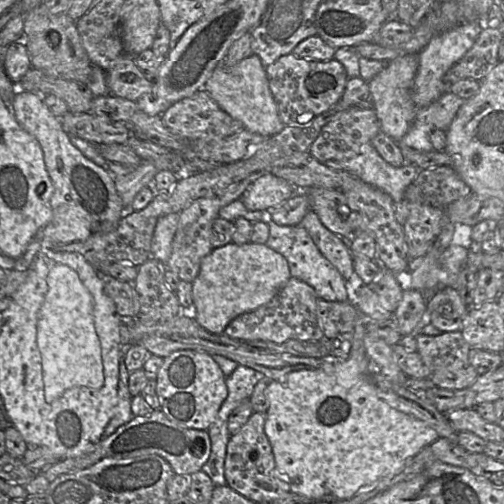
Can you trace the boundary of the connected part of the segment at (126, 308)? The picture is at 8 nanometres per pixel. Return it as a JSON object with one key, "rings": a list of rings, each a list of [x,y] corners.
{"rings":[[[100,274],[105,293],[113,300],[121,316],[137,317],[140,299],[132,283],[118,280],[107,274]]]}

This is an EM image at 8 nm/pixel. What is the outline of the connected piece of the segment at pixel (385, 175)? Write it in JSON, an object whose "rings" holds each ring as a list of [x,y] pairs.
{"rings":[[[371,142],[366,143],[360,153],[346,160],[322,162],[336,170],[343,170],[388,194],[396,204],[403,201],[406,189],[420,173],[420,168],[411,163],[394,167],[385,161]]]}

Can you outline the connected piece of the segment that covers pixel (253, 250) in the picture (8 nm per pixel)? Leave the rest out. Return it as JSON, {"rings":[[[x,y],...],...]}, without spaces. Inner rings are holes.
{"rings":[[[250,241],[243,245],[237,245],[231,242],[222,247],[213,248],[202,259],[199,274],[192,283],[192,315],[210,333],[222,334],[227,325],[237,316],[270,302],[290,277],[290,268],[285,257],[266,244],[256,244]]]}

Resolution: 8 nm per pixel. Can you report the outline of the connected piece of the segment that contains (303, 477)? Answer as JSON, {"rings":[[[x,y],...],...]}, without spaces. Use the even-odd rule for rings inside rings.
{"rings":[[[358,312],[358,318],[357,318],[357,321],[356,321],[354,329],[353,329],[354,337],[353,337],[353,341],[352,341],[352,347],[351,347],[351,351],[350,351],[348,359],[346,359],[344,361],[340,361],[339,363],[323,362],[323,366],[319,369],[302,369],[302,370],[298,370],[298,371],[293,371],[293,372],[289,373],[282,381],[276,381],[276,380],[271,381],[270,384],[266,388],[266,398],[269,402],[269,408],[266,412],[264,431],[265,431],[265,434],[269,440],[270,444],[271,444],[278,471],[286,479],[287,483],[289,484],[291,493],[293,493],[293,494],[301,495],[301,496],[307,497],[309,499],[338,499],[338,500],[351,499],[358,492],[358,490],[361,489],[362,487],[370,485],[372,483],[375,483],[382,478],[393,477],[394,475],[400,473],[411,458],[413,458],[415,455],[417,455],[424,447],[435,442],[439,438],[437,432],[434,429],[432,429],[430,426],[425,424],[424,422],[422,422],[422,421],[420,421],[420,420],[418,420],[408,414],[405,414],[401,411],[398,411],[395,408],[393,408],[392,406],[390,406],[389,403],[384,399],[384,394],[382,392],[380,392],[379,389],[376,387],[376,385],[372,382],[372,379],[369,376],[369,358],[367,357],[367,354],[365,351],[365,346],[364,346],[364,341],[363,341],[364,334],[365,334],[365,324],[367,321],[377,321],[377,320],[368,320],[364,316],[360,315]]]}

